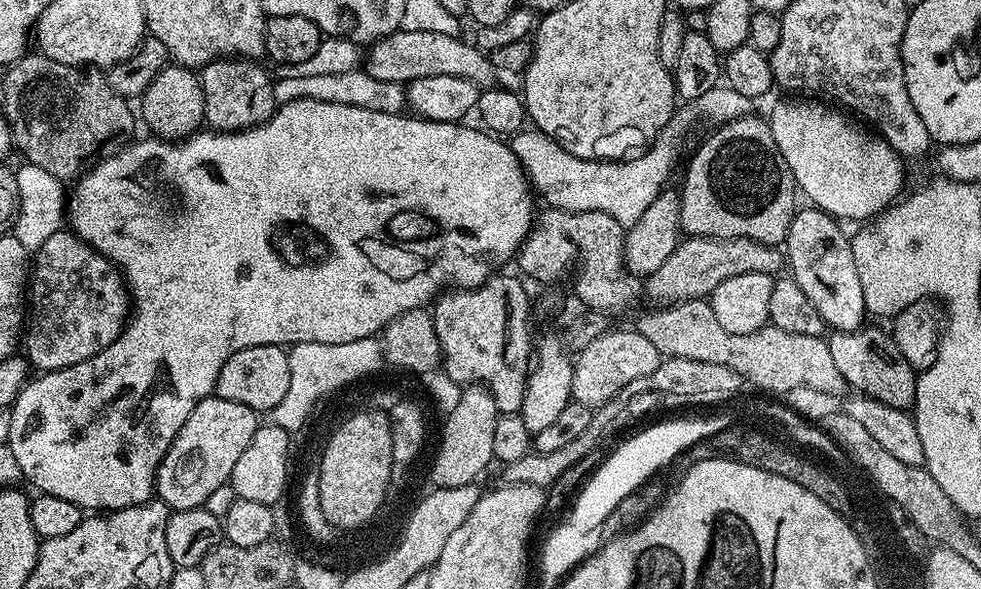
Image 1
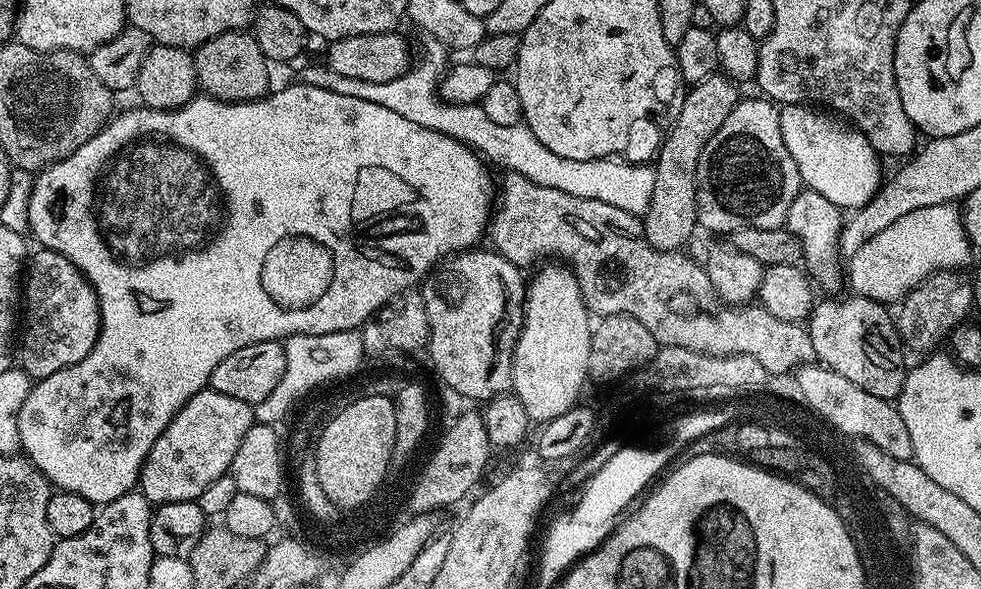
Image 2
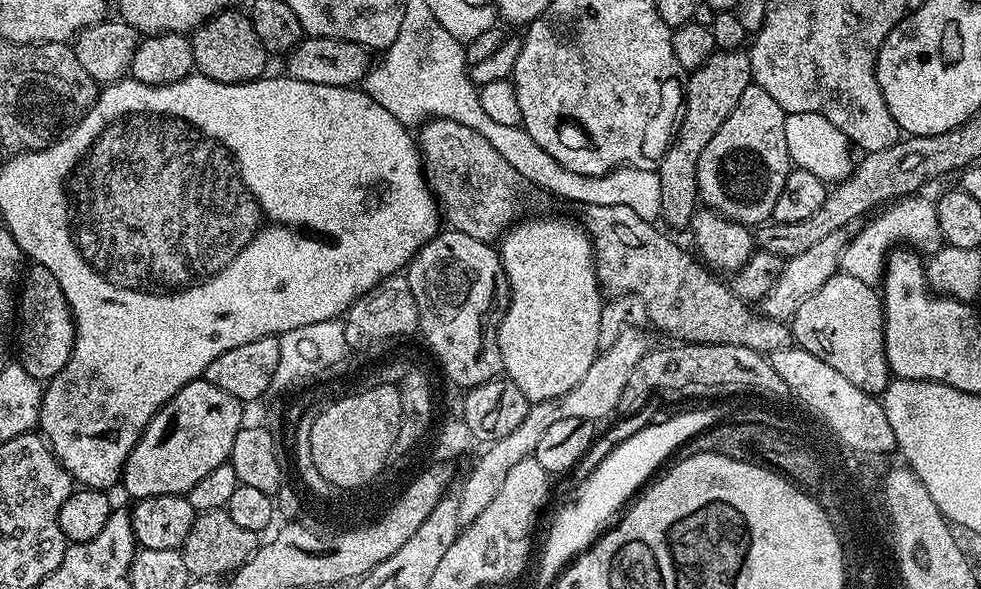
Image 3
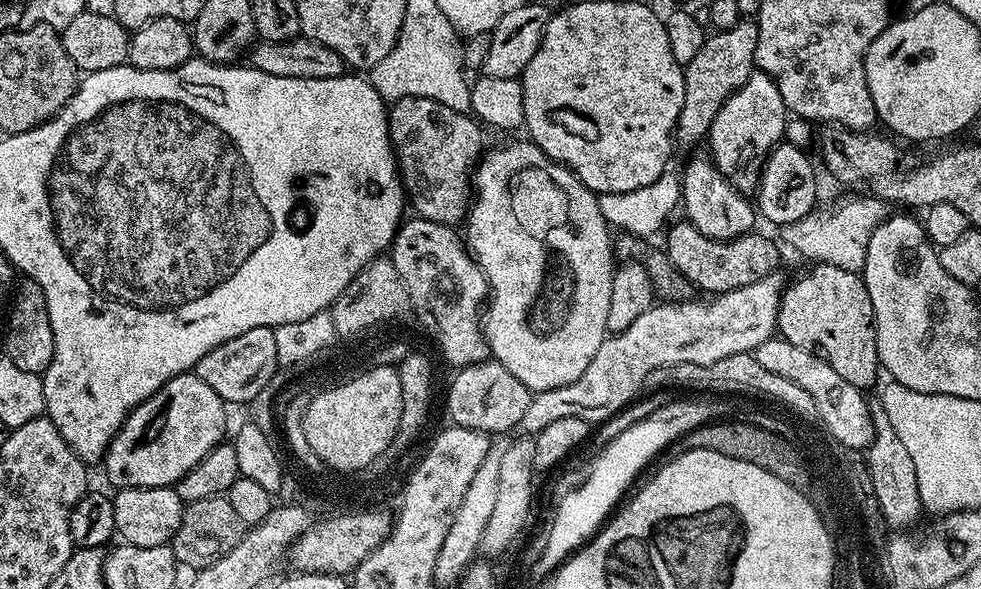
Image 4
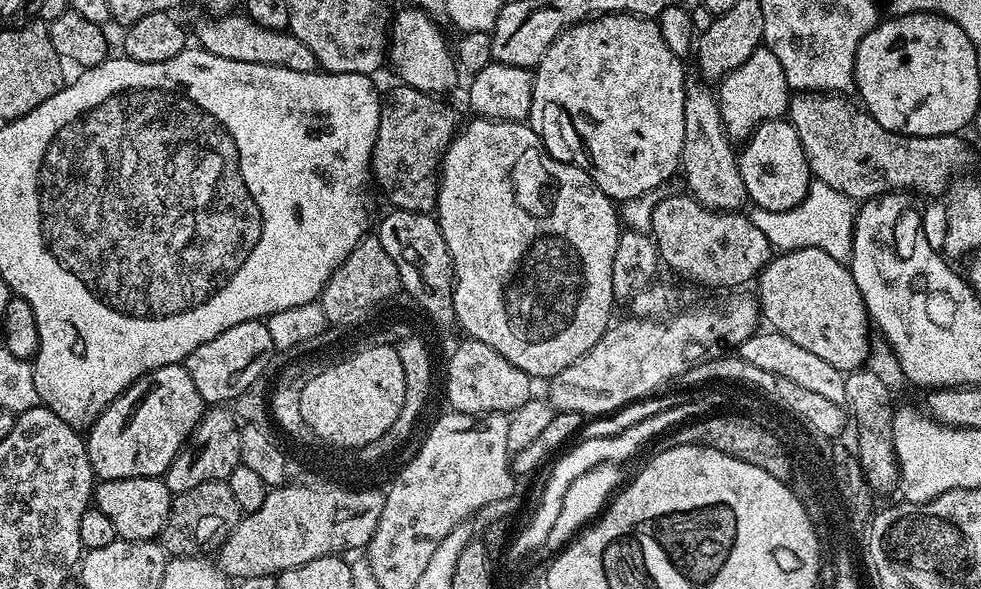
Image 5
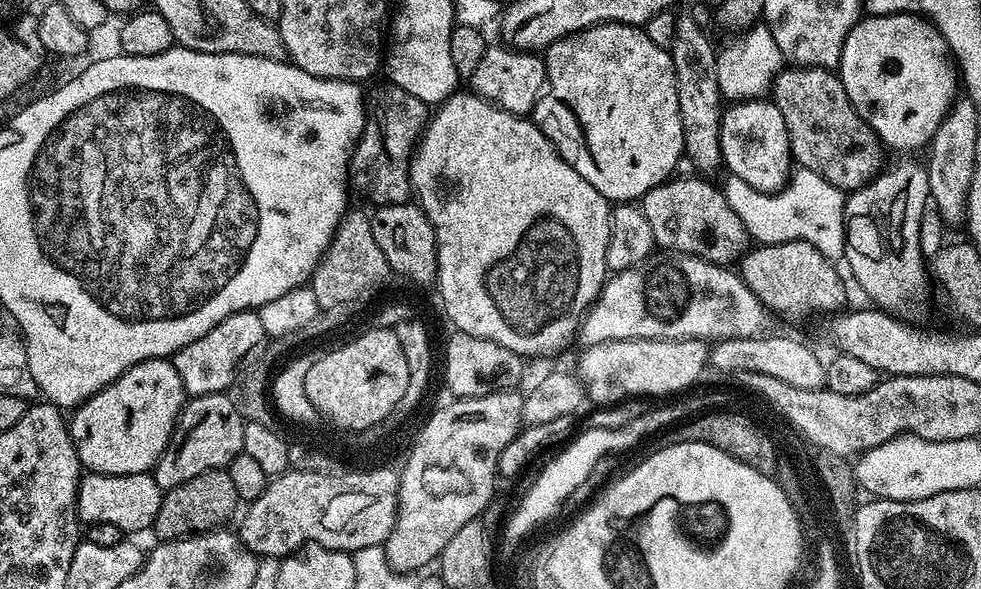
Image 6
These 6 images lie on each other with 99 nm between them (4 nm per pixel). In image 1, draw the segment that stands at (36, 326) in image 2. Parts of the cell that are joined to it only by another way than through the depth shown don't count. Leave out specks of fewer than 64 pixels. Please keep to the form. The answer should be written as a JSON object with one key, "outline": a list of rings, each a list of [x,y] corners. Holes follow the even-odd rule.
{"outline":[[[71,230],[54,233],[36,249],[30,264],[31,296],[22,348],[29,365],[41,373],[97,356],[119,338],[130,316],[130,293],[120,269]]]}

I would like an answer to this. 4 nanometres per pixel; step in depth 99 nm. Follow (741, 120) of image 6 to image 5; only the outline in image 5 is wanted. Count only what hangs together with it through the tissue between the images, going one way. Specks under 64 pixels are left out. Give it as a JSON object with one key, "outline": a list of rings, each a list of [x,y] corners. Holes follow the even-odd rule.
{"outline":[[[767,120],[752,131],[743,141],[738,152],[738,163],[742,182],[748,191],[749,201],[755,207],[781,212],[790,210],[806,198],[808,187],[814,183],[812,171],[808,168],[802,142],[798,142],[798,130],[794,130],[791,120]]]}

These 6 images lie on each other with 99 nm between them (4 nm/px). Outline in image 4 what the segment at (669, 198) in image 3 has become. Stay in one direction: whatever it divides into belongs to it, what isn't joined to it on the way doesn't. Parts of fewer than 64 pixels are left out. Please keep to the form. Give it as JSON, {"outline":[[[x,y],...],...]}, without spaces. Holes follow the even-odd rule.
{"outline":[[[741,18],[730,30],[716,30],[705,39],[702,50],[690,58],[684,69],[684,101],[678,114],[674,140],[677,145],[692,148],[703,141],[712,128],[718,110],[737,90],[752,77],[756,68],[758,26],[752,18]]]}

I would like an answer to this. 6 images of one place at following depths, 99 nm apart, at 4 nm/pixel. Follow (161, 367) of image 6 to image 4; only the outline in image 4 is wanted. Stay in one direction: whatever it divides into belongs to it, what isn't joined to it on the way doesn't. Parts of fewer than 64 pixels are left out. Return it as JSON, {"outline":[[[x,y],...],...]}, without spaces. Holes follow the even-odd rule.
{"outline":[[[195,371],[183,372],[170,382],[166,382],[150,398],[143,400],[139,406],[133,408],[132,413],[124,420],[124,424],[116,431],[114,438],[108,444],[102,461],[102,469],[108,475],[108,480],[113,484],[113,489],[122,488],[167,488],[175,486],[180,479],[214,446],[218,446],[225,439],[224,431],[228,428],[228,412],[224,400],[198,378]]]}

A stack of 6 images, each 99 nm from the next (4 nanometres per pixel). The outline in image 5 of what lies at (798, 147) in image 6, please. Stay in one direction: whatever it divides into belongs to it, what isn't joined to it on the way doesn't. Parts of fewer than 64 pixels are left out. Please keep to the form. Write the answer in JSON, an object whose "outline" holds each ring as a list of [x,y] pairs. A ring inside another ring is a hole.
{"outline":[[[797,91],[795,95],[789,99],[787,119],[791,120],[794,130],[798,130],[798,142],[802,142],[802,150],[806,154],[806,162],[808,168],[812,171],[813,177],[819,183],[830,186],[834,190],[838,190],[842,194],[846,194],[853,202],[863,202],[865,200],[873,200],[876,196],[881,196],[887,192],[898,192],[907,190],[913,194],[919,194],[924,198],[940,198],[946,192],[946,179],[944,180],[944,160],[956,160],[964,152],[964,144],[959,139],[959,135],[953,134],[950,136],[907,136],[906,134],[898,134],[886,130],[886,126],[879,124],[869,112],[864,111],[863,107],[855,99],[847,100],[849,97],[844,94],[817,94],[814,92]]]}

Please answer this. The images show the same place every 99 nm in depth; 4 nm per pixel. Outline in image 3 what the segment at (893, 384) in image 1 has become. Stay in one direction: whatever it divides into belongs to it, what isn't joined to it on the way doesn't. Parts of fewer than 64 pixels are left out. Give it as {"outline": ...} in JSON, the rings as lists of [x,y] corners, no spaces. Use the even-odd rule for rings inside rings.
{"outline":[[[837,271],[826,286],[798,306],[790,321],[790,336],[799,347],[814,354],[814,358],[822,358],[826,366],[834,366],[858,390],[874,397],[887,390],[890,373],[884,349],[884,301],[873,285]]]}

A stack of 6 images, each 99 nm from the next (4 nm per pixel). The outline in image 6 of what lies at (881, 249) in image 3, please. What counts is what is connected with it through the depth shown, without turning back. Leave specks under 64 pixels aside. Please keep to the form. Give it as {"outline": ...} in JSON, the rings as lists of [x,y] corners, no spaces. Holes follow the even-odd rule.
{"outline":[[[797,167],[789,176],[787,184],[776,192],[754,190],[754,186],[746,186],[746,182],[742,182],[742,178],[734,175],[729,175],[727,179],[728,181],[722,184],[726,202],[730,202],[730,210],[734,210],[734,214],[738,214],[738,218],[742,218],[742,226],[746,226],[749,237],[757,245],[805,240],[810,242],[810,246],[817,248],[827,260],[833,262],[844,260],[844,202],[846,196],[839,188],[830,186],[830,182],[826,182],[826,178],[814,174],[814,170]]]}

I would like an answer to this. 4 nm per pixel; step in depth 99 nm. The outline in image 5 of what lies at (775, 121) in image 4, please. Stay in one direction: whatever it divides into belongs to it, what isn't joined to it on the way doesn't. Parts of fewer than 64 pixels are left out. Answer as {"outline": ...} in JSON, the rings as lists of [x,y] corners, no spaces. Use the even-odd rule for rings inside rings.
{"outline":[[[759,47],[730,74],[726,74],[718,84],[720,117],[724,123],[724,133],[729,141],[743,142],[751,136],[759,124],[767,120],[779,120],[788,111],[790,89],[782,65],[766,47]]]}

